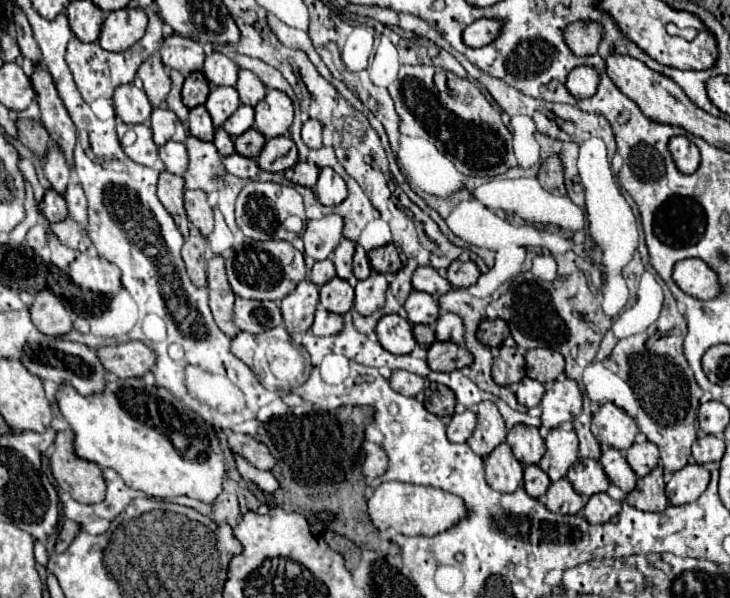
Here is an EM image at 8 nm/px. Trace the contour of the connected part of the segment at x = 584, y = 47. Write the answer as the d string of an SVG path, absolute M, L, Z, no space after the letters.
M575 21L569 23L563 31L563 41L571 49L571 53L583 57L583 55L595 55L599 41L601 41L603 29L599 23L587 23L587 21Z

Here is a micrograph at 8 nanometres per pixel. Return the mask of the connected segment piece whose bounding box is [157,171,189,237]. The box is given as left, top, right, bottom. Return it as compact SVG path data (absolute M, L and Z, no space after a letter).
M161 171L159 183L157 183L157 197L163 203L163 207L171 213L175 225L179 227L181 235L189 235L189 219L183 209L183 179L179 175L173 175L169 171Z

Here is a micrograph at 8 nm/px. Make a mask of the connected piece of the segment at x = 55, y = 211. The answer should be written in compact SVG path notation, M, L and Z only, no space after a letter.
M53 189L45 191L45 195L39 201L37 209L39 209L39 215L43 219L47 219L49 223L55 223L55 221L67 217L67 203L65 203L65 199L59 193L55 193Z

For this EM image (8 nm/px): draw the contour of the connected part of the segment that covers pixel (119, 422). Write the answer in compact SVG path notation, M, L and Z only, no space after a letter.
M109 375L103 393L79 395L71 385L61 385L55 391L55 399L61 415L73 429L75 455L79 459L97 463L99 467L117 467L117 473L131 489L161 499L187 495L203 503L211 503L223 489L221 477L227 473L227 465L219 441L211 441L211 427L205 425L201 415L179 403L179 399L173 397L167 389L149 387L139 377L119 379Z

